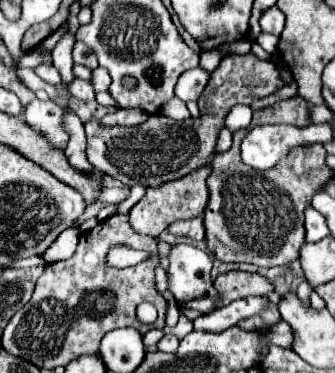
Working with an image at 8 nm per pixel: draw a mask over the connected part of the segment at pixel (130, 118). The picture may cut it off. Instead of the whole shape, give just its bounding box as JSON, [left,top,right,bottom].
[102,109,147,127]

